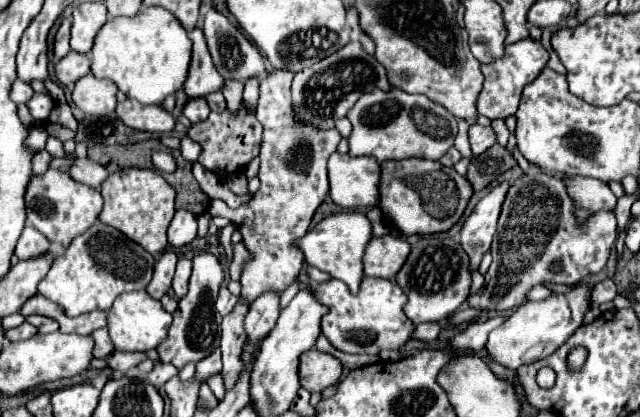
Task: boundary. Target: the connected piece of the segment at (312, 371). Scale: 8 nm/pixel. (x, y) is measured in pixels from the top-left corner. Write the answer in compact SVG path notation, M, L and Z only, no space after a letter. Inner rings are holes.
M309 349L301 355L299 363L299 379L301 387L309 393L323 391L333 385L341 375L341 361L329 353L321 353L317 349Z

